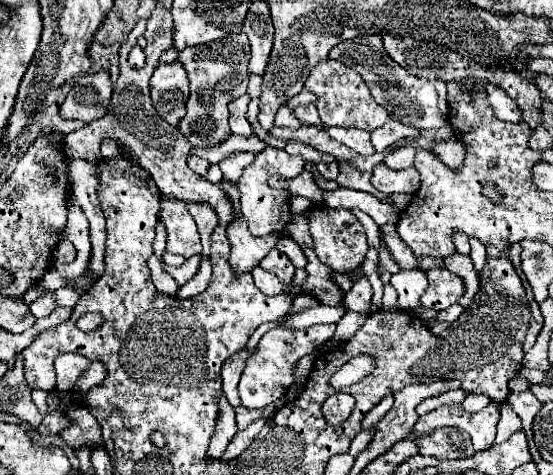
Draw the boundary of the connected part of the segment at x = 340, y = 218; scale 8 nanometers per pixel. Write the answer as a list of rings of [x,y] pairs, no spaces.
[[[322,205],[312,207],[312,241],[314,241],[314,251],[322,263],[332,267],[336,273],[350,273],[362,265],[366,259],[368,243],[364,235],[362,223],[352,215],[348,209],[332,209]]]

